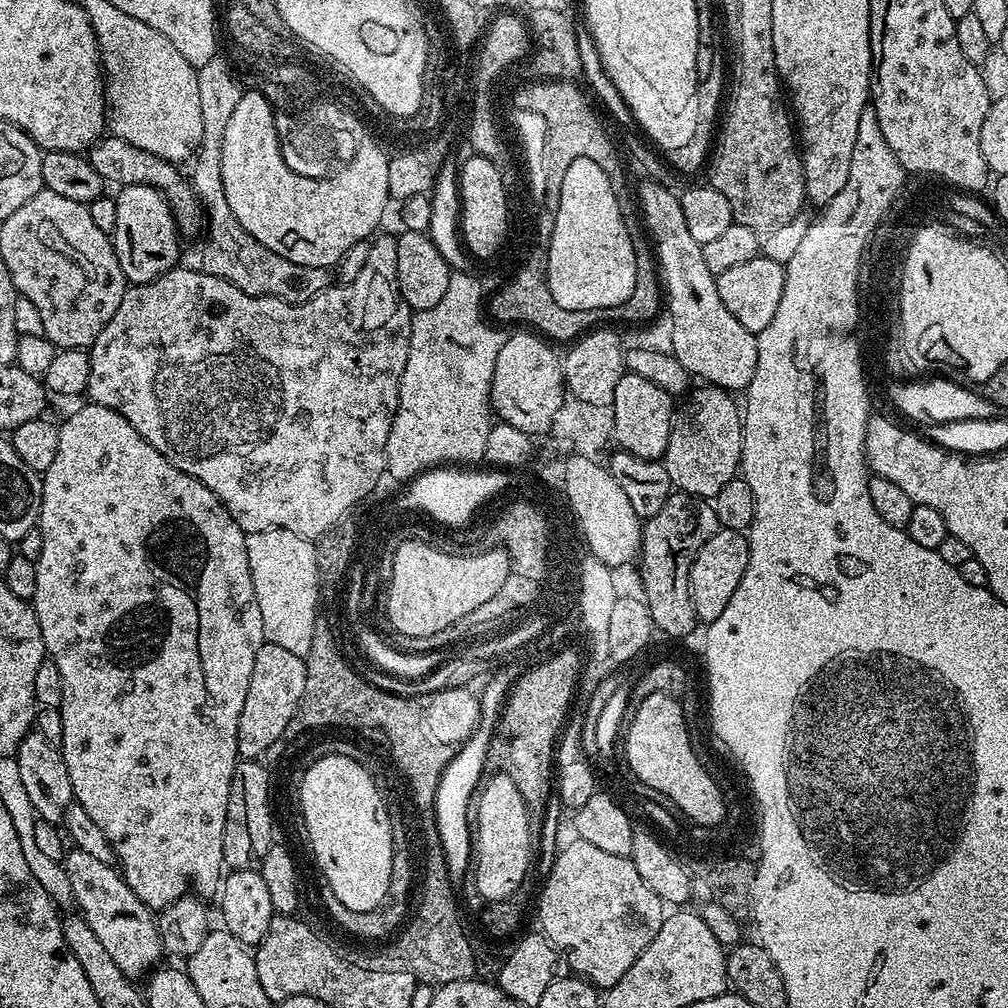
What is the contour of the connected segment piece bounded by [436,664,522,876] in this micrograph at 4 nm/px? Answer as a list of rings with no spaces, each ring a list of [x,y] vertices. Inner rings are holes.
[[[508,664],[500,668],[484,684],[484,689],[479,689],[480,697],[480,722],[477,724],[472,736],[460,748],[460,753],[454,756],[446,766],[442,774],[442,782],[438,786],[436,795],[436,829],[440,835],[439,843],[445,852],[445,864],[452,867],[452,876],[459,876],[463,872],[464,861],[467,861],[467,851],[473,848],[472,831],[466,824],[466,804],[470,796],[482,784],[482,777],[485,775],[484,768],[488,764],[488,747],[492,741],[492,735],[496,732],[496,723],[500,721],[500,711],[508,698],[508,691],[520,676],[521,665]]]

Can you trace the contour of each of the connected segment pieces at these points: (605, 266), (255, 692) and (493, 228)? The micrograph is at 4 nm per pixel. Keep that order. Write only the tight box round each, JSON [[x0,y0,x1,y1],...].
[[549,158,635,310],[236,642,306,760],[459,155,510,258]]

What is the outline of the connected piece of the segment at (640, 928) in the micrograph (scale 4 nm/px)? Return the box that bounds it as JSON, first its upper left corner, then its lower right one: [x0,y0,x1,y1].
[539,838,666,990]

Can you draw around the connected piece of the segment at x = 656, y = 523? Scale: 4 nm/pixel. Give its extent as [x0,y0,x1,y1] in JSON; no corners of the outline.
[640,490,720,638]

